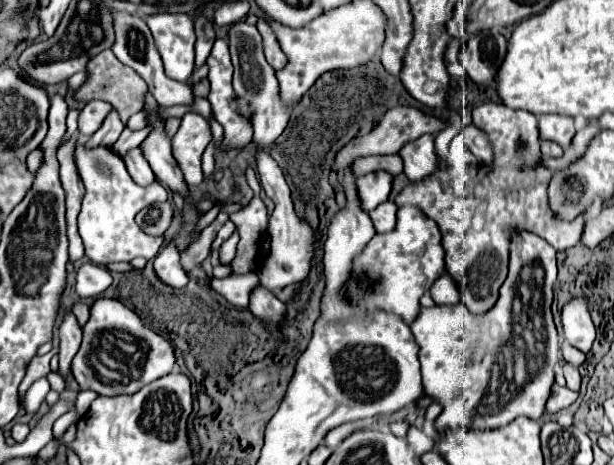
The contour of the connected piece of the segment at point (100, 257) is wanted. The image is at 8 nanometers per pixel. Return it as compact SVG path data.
M77 145L75 163L85 183L85 199L79 213L79 235L85 243L85 255L95 265L131 261L135 257L153 259L163 245L163 237L151 237L143 233L135 223L135 215L147 205L167 201L169 197L167 189L161 187L159 183L153 183L149 187L139 187L127 175L123 159L107 147L85 149L83 145Z

